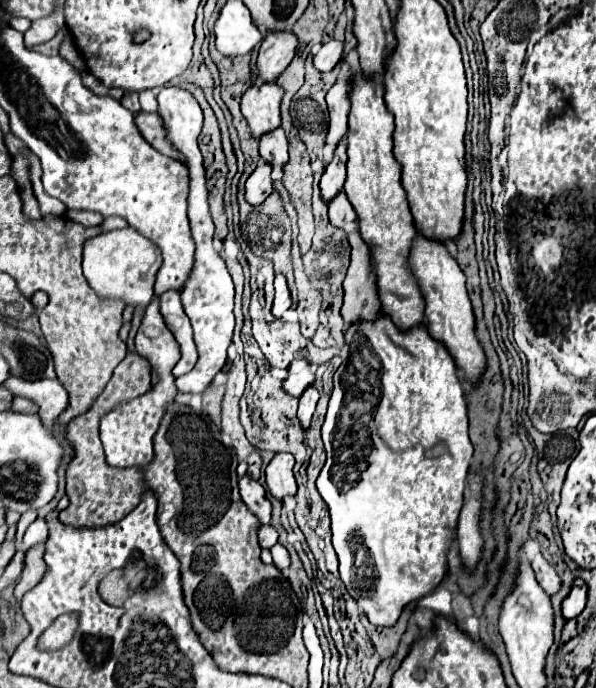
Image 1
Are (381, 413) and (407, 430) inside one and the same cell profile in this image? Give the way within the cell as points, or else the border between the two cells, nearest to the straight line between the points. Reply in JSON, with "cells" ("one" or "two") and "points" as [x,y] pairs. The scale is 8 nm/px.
{"cells":"one","points":[[398,420]]}

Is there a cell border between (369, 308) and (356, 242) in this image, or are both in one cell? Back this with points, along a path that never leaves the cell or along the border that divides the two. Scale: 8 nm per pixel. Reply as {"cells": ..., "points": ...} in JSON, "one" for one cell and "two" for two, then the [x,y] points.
{"cells":"one","points":[[370,307]]}

